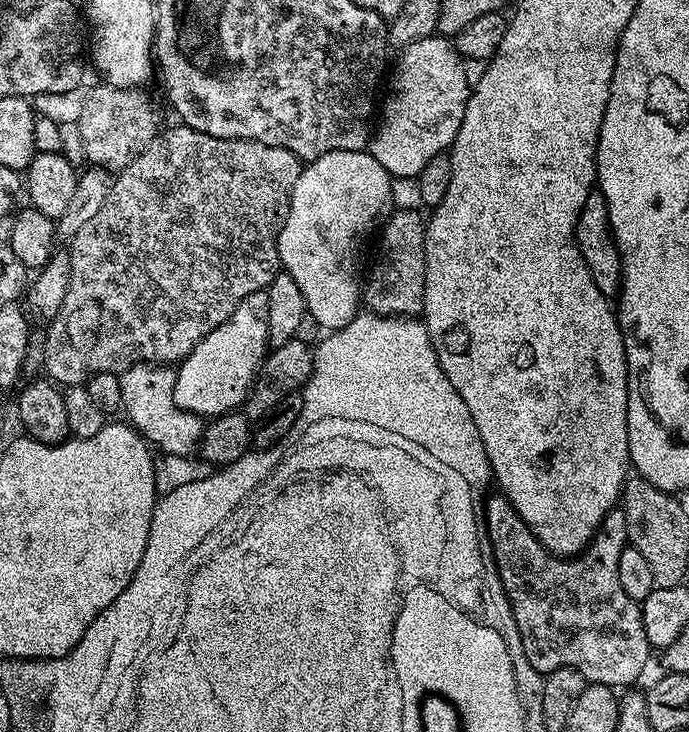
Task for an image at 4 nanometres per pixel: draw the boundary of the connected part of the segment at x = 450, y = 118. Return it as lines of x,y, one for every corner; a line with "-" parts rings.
433,34
399,53
400,61
392,76
392,96
384,100
384,113
379,113
366,149
391,177
419,176
430,158
451,149
462,126
470,85
466,82
464,60
452,44
449,37

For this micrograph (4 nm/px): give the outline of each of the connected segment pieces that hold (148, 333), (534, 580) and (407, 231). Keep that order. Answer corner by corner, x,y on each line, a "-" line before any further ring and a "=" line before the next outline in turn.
187,126
168,128
157,131
155,138
124,168
119,169
120,176
111,181
106,202
98,209
98,214
74,234
67,245
70,254
70,270
68,271
68,289
66,298
58,310
56,317
47,325
48,337
44,340
44,368
47,379
60,386
80,386
91,376
100,376
103,372
119,374
135,364
150,364
153,366
172,366
184,359
230,314
234,314
234,306
246,298
246,294
263,292
270,281
281,271
280,255
278,254
278,234
286,222
286,214
290,206
290,198
294,190
294,182
300,177
302,162
290,150
278,146
266,146
253,140
235,140
234,138
214,138
210,134
202,134
=
502,494
495,495
485,499
483,531
488,532
486,544
514,614
523,659
541,674
559,668
573,668
584,676
588,684
604,684
613,690
624,690
635,685
632,683
643,674
648,664
650,645
642,626
640,604
632,600
630,594
622,590
622,582
618,582
618,558
622,558
622,550
629,547
623,507
617,506
608,511
600,523
600,529
594,533
583,552
565,558
554,556
550,550
546,550
546,546
542,546
542,542
538,542
535,534
528,529
526,522
522,522
512,503
=
393,211
383,221
384,233
380,236
380,253
376,256
376,265
372,268
372,277
367,277
362,300
367,311
377,316
406,316
416,318
424,311
424,291
426,290
426,254
424,253
424,230
426,220
420,212

